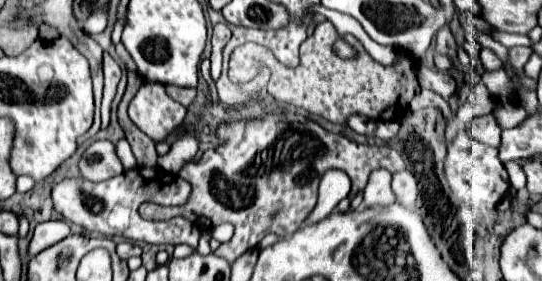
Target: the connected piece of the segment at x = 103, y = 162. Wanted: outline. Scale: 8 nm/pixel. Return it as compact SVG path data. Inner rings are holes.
M95 141L79 159L81 175L89 181L105 181L117 177L125 171L121 159L117 157L117 149L111 141Z

